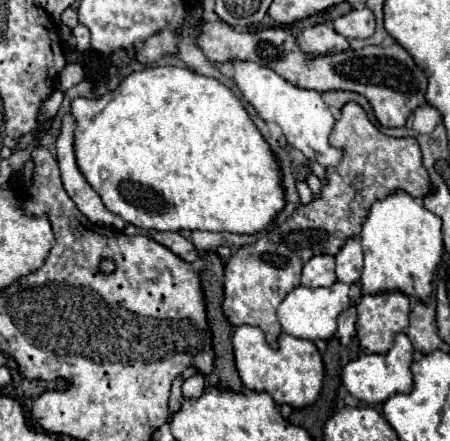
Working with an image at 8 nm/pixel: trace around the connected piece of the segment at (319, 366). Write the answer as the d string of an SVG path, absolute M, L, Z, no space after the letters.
M239 326L233 334L233 348L235 348L235 362L241 376L241 382L247 390L253 392L269 392L277 406L291 406L291 408L305 408L311 406L323 384L323 360L319 350L311 340L293 338L289 334L281 334L279 348L273 350L265 342L265 334L257 326Z

